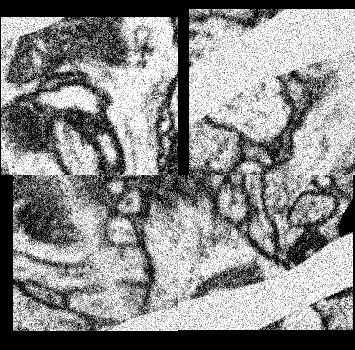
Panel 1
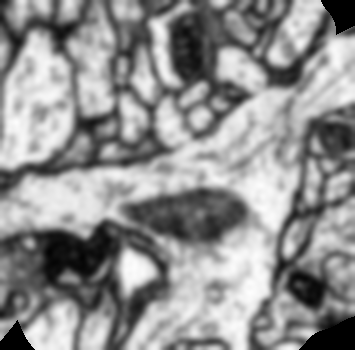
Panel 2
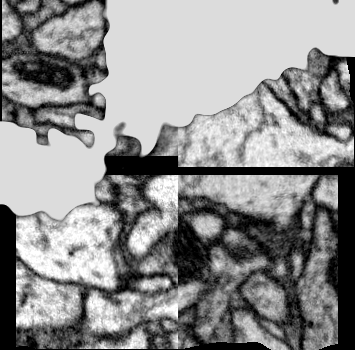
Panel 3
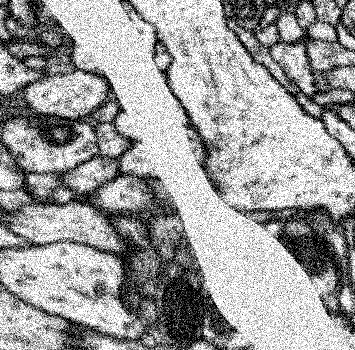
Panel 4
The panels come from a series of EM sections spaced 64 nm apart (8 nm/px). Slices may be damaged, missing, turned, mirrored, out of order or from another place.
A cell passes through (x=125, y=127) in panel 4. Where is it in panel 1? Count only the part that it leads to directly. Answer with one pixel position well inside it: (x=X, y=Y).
(x=121, y=230)

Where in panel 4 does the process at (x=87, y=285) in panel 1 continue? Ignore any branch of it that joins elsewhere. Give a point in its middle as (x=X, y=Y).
(x=87, y=179)

